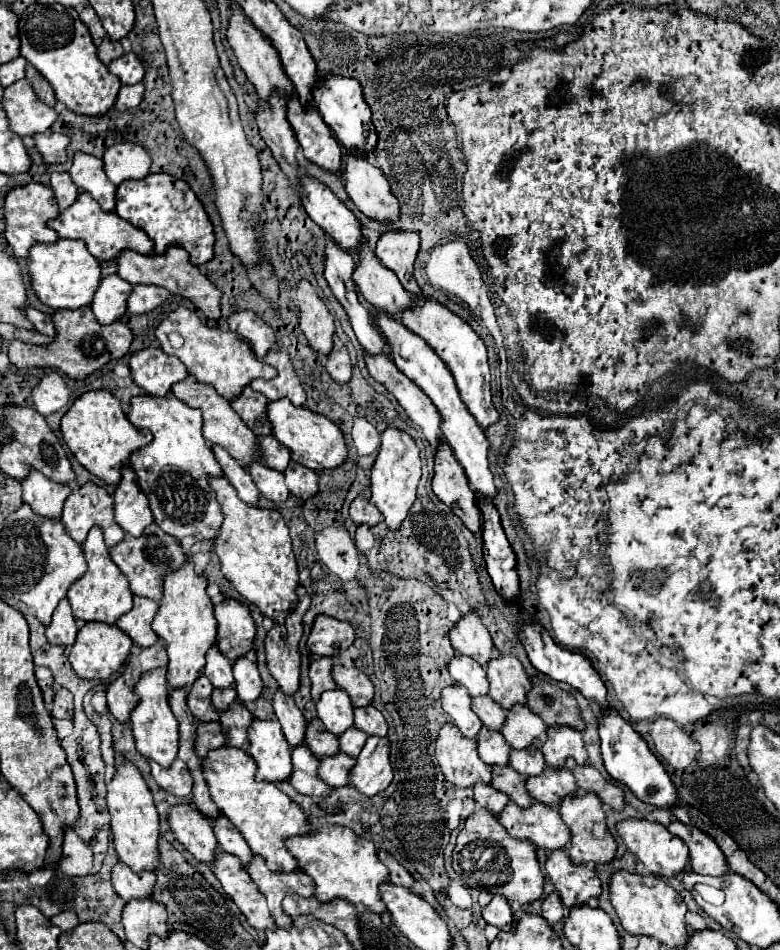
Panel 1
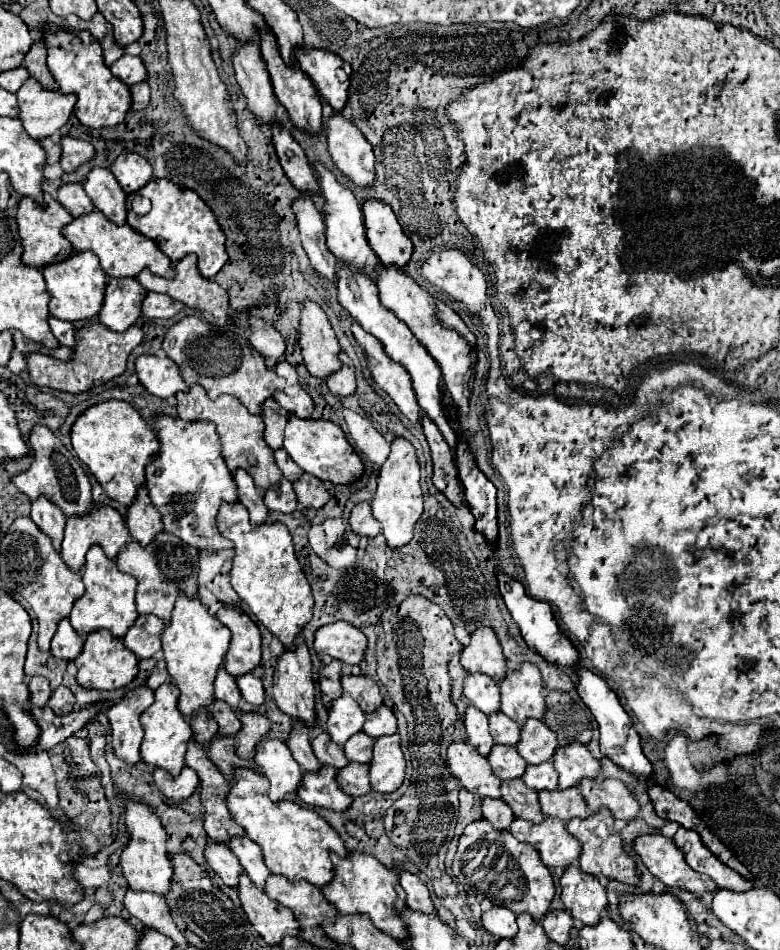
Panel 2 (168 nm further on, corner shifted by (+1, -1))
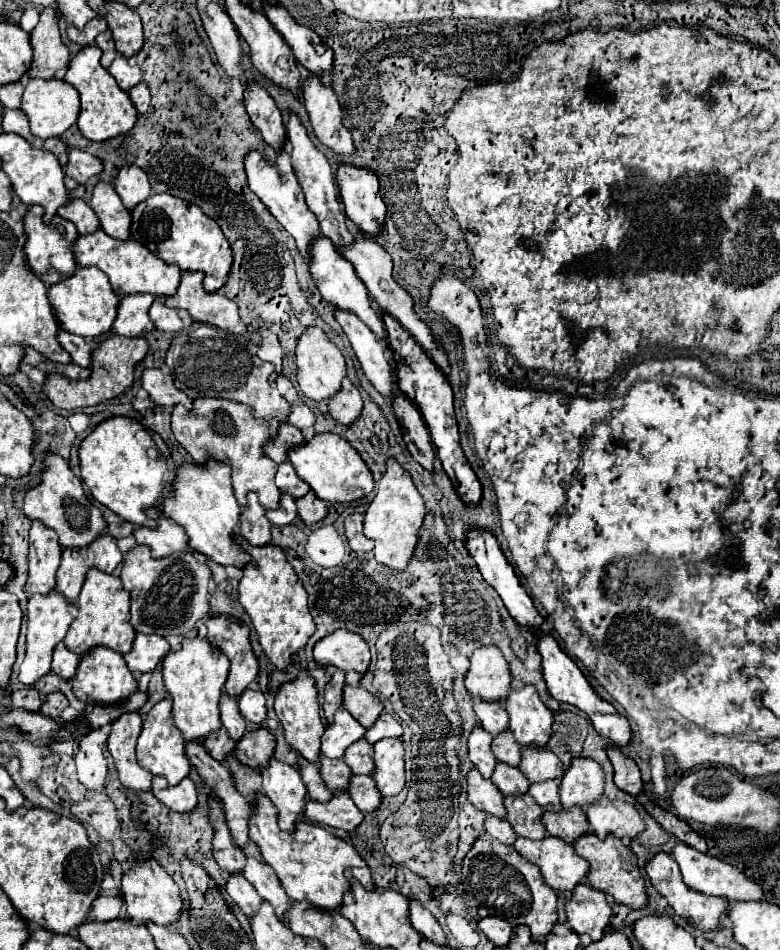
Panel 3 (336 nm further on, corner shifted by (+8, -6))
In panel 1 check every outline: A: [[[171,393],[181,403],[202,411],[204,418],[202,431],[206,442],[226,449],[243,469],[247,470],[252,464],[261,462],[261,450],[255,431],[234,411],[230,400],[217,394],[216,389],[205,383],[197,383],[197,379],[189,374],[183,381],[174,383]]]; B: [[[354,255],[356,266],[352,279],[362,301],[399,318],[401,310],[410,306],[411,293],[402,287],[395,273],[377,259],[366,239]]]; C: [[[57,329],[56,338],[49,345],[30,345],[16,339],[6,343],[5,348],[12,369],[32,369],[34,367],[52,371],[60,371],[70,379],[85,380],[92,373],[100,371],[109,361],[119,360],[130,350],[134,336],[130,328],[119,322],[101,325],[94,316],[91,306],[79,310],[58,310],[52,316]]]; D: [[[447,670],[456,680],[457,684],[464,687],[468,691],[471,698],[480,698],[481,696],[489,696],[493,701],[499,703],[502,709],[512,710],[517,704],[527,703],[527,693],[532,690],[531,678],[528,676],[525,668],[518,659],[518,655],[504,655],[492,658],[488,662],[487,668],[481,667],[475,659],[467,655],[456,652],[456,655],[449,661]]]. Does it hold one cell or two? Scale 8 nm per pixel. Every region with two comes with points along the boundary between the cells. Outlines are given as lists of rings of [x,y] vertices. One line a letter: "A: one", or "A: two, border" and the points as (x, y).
A: one
B: one
C: one
D: two, border (487, 668), (488, 682), (488, 695)

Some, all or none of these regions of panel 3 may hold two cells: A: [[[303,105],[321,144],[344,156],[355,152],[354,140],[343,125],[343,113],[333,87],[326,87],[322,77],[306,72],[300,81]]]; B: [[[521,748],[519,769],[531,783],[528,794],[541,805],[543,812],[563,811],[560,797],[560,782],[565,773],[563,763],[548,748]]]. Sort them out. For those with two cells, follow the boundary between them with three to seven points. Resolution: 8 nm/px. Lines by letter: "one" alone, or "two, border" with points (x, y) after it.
A: one
B: two, border (560, 780), (551, 778), (531, 783)

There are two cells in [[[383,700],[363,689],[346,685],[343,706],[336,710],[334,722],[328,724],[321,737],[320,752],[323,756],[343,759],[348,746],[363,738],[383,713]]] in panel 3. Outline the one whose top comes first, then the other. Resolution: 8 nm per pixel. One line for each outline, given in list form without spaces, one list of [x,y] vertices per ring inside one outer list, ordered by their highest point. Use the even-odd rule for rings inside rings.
[[[346,685],[343,693],[343,706],[362,727],[369,729],[383,713],[383,700],[363,689]]]
[[[344,709],[336,710],[334,722],[328,724],[321,737],[320,752],[323,756],[334,759],[343,759],[348,746],[363,738],[366,729]]]

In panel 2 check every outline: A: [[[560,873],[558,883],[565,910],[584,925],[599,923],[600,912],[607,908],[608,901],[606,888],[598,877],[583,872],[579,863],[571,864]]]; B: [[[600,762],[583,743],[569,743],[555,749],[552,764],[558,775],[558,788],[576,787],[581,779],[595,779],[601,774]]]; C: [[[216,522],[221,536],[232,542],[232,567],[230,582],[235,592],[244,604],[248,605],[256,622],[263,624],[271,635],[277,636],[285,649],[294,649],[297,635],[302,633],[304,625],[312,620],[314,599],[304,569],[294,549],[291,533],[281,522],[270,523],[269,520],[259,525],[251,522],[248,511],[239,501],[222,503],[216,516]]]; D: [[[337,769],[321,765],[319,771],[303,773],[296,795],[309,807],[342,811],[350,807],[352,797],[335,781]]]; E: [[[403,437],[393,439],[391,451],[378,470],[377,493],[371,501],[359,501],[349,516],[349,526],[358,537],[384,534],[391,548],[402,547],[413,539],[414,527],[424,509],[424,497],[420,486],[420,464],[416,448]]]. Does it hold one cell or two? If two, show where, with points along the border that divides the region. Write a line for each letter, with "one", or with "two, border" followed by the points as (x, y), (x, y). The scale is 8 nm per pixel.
A: one
B: one
C: one
D: one
E: two, border (370, 501), (371, 513), (378, 521), (381, 532)

